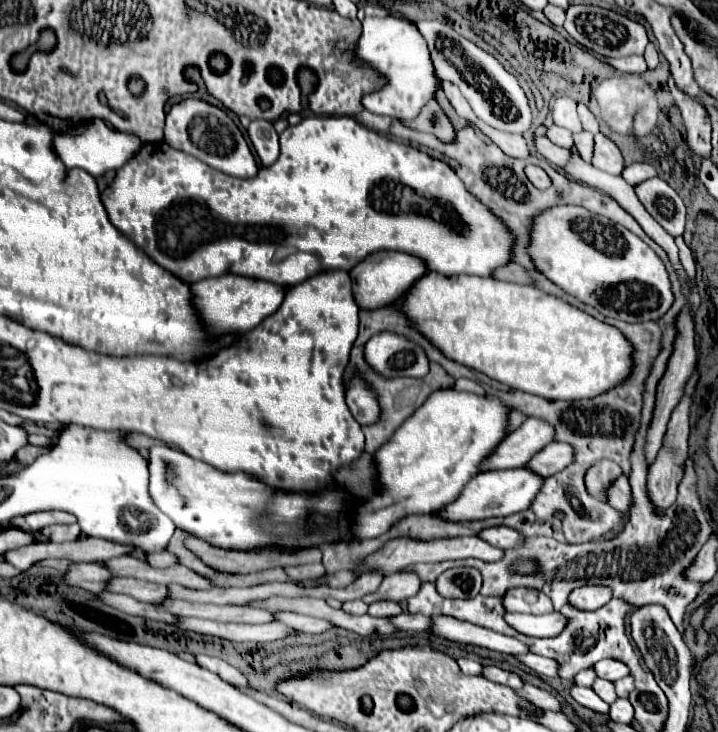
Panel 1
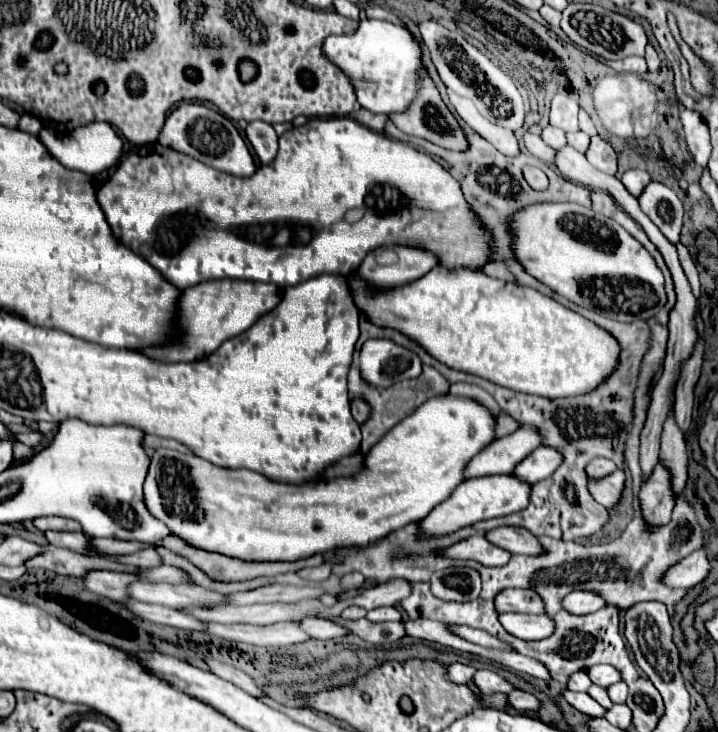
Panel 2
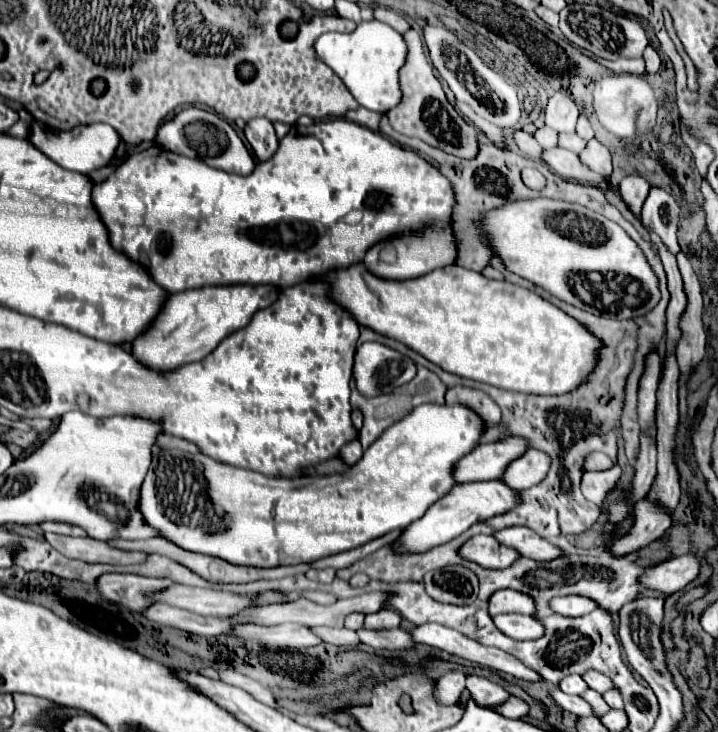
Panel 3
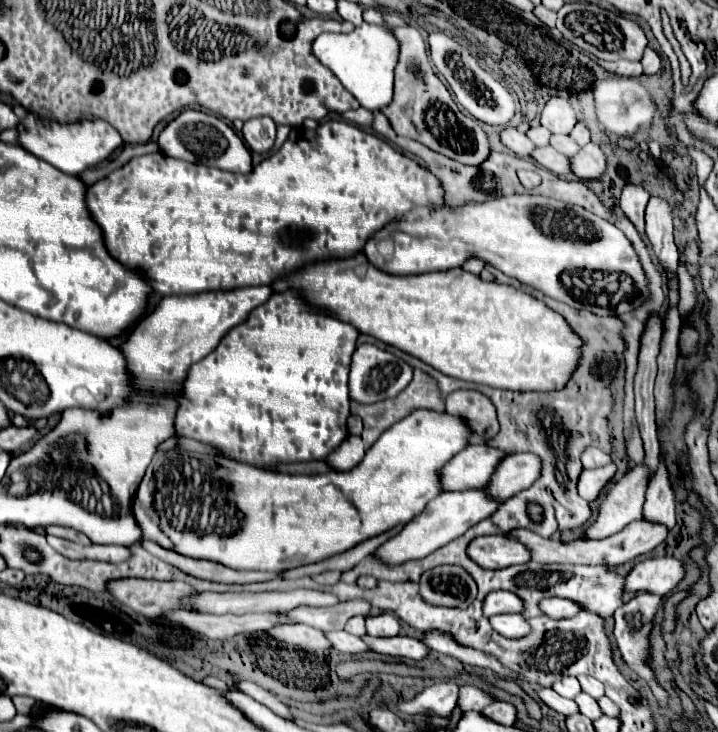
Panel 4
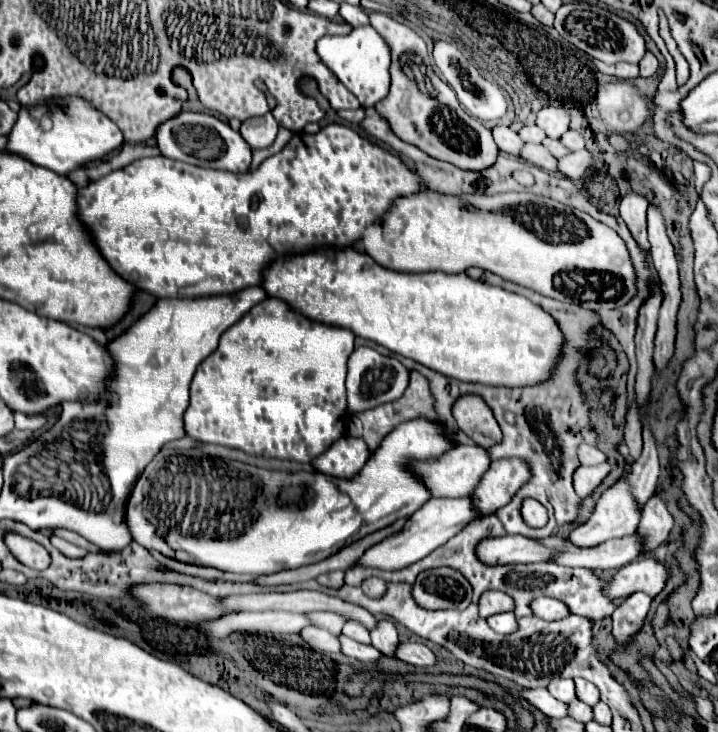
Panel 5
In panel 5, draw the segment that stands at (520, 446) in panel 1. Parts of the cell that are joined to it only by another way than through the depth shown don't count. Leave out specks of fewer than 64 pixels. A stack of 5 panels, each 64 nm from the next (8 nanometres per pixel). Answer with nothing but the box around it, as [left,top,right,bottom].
[414,444,492,498]

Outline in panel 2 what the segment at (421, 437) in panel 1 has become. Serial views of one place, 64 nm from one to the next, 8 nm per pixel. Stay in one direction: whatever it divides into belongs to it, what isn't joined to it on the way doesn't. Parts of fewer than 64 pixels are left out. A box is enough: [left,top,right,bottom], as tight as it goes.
[144,396,496,560]

